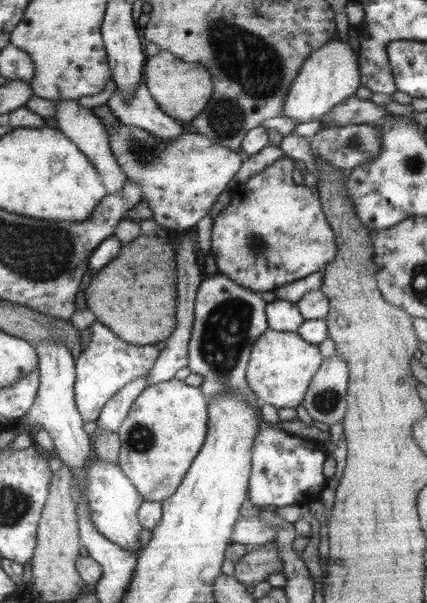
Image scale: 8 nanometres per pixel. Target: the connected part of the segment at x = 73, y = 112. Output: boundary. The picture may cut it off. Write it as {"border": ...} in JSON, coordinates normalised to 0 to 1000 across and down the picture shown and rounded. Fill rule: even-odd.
{"border":[[[145,164],[131,166],[129,171],[133,179],[126,196],[136,202],[133,214],[143,221],[155,222],[225,274],[225,280],[230,280],[234,294],[239,294],[239,300],[253,313],[253,323],[279,318],[300,294],[295,294],[295,287],[290,287],[288,280],[276,274],[265,250],[258,247],[251,214],[244,206],[239,206],[234,196],[222,189],[220,182],[187,176],[183,166]]]}

